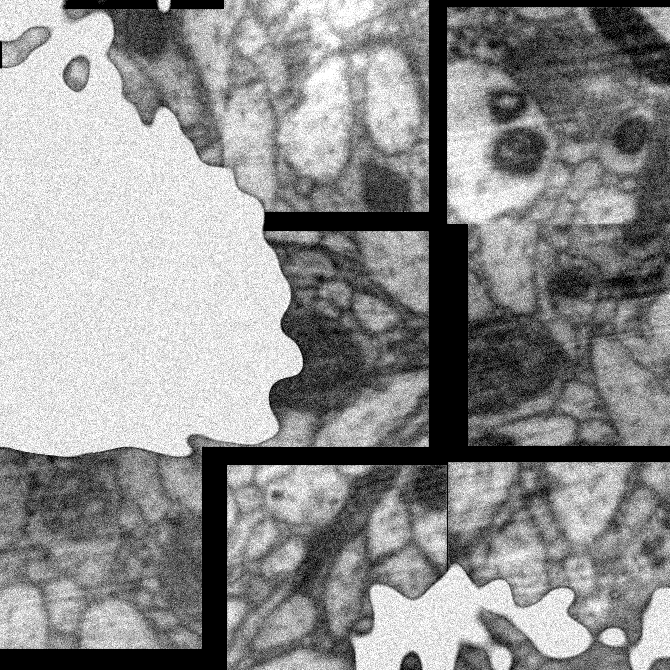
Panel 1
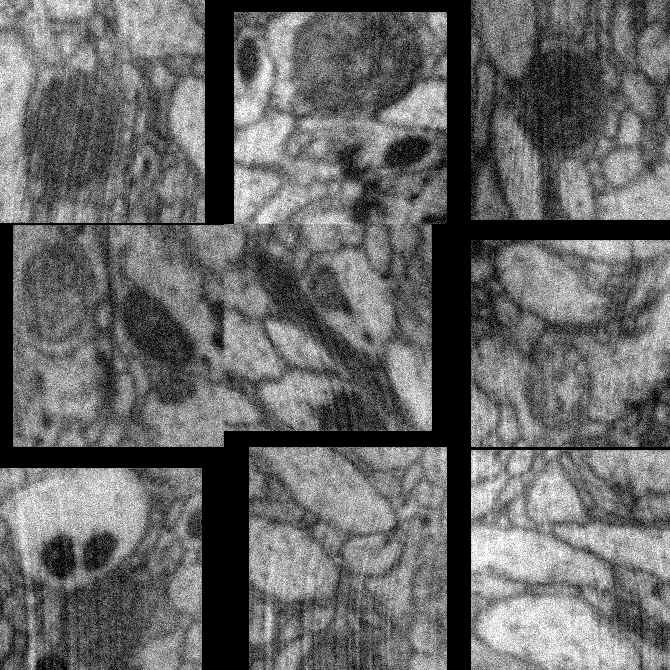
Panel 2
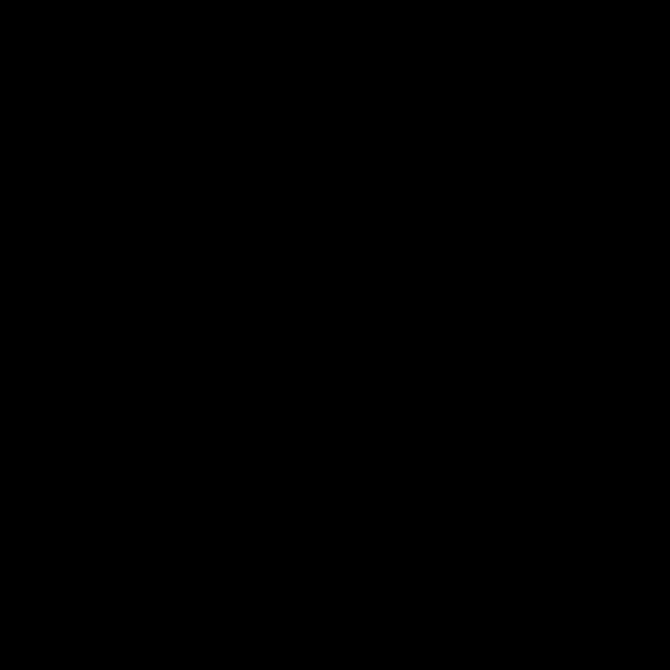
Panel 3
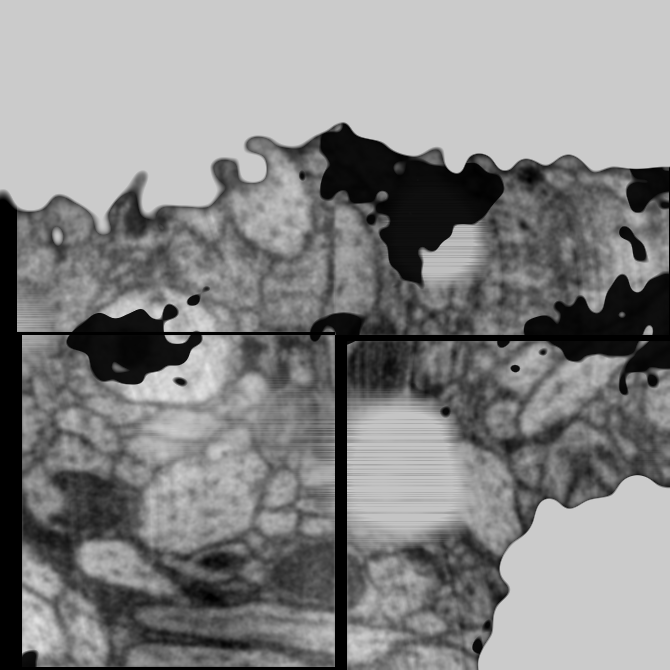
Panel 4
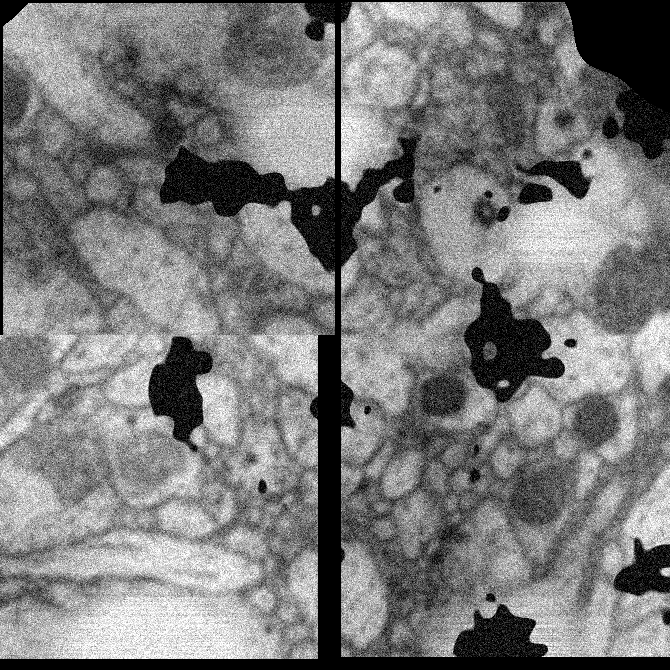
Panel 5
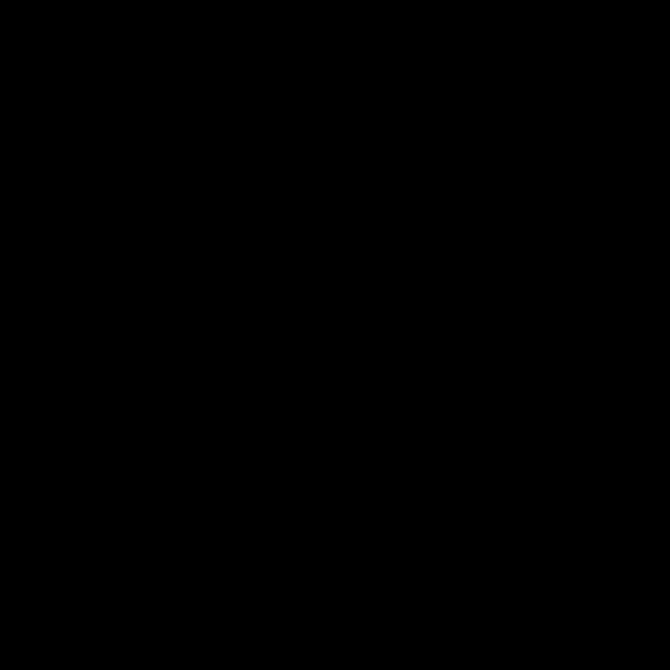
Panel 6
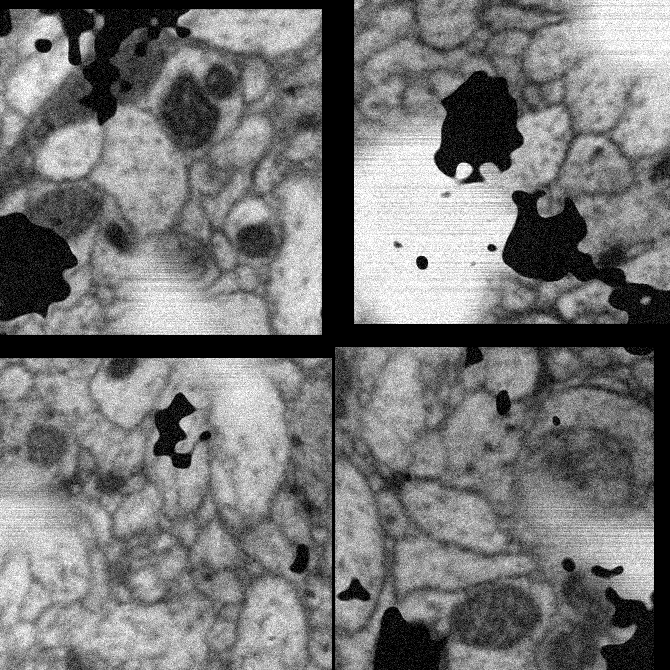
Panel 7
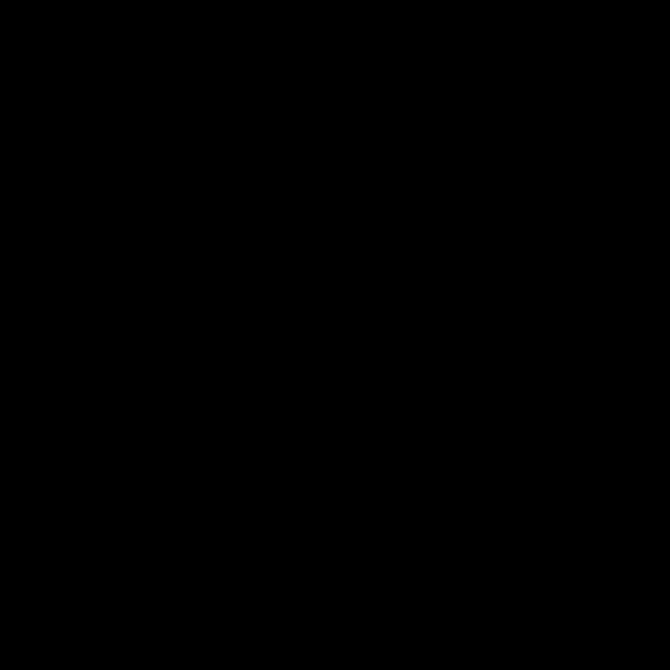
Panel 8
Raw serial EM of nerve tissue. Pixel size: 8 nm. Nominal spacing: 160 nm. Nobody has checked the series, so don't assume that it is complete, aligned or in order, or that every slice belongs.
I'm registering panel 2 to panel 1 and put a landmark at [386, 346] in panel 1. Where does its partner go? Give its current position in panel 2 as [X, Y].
[582, 177]

